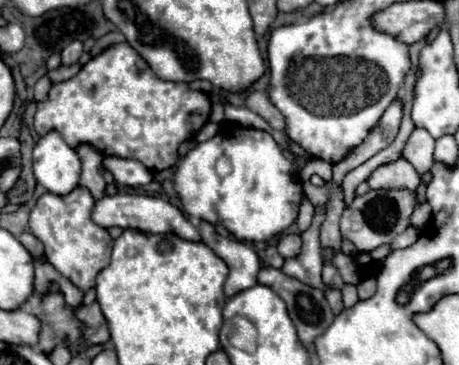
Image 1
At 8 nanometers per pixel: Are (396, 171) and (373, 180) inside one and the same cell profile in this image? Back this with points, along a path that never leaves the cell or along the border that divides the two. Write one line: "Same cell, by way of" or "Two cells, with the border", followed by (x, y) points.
Same cell, by way of (384, 179)

